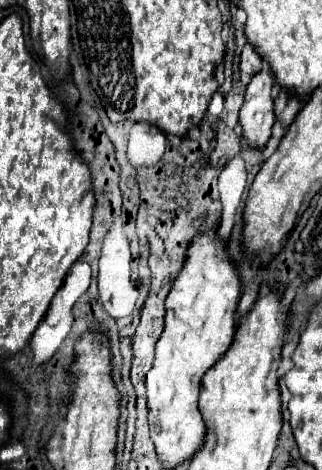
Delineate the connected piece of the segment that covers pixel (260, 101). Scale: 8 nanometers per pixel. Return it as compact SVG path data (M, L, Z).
M272 71L254 75L246 87L244 105L240 109L240 127L248 147L264 147L272 135L272 125L276 121L272 89Z

